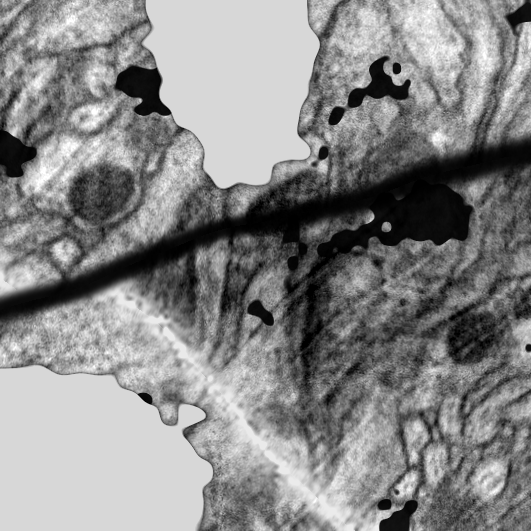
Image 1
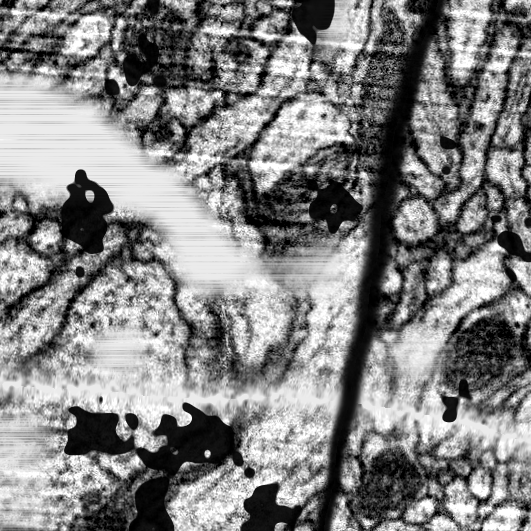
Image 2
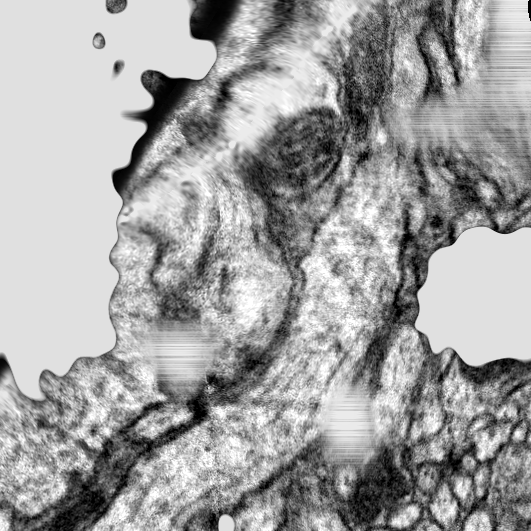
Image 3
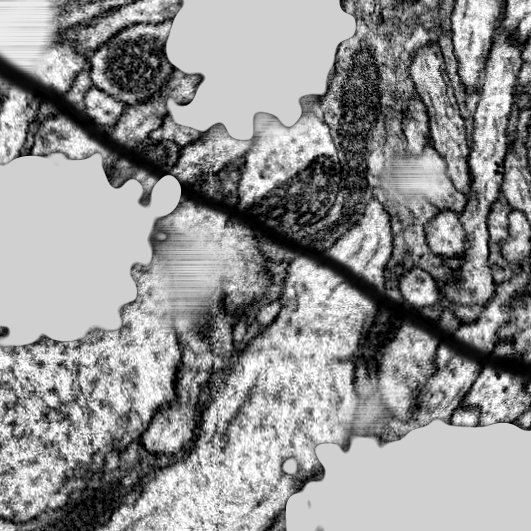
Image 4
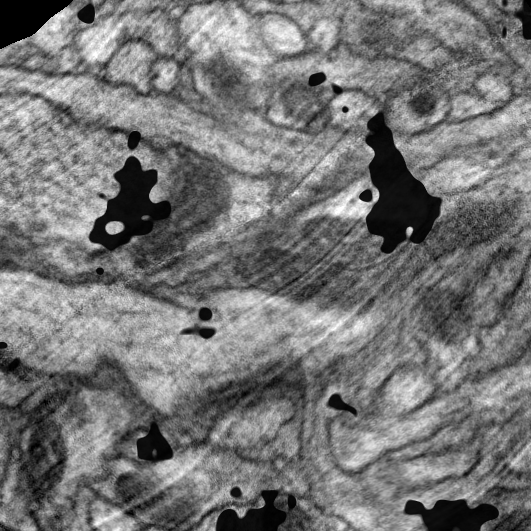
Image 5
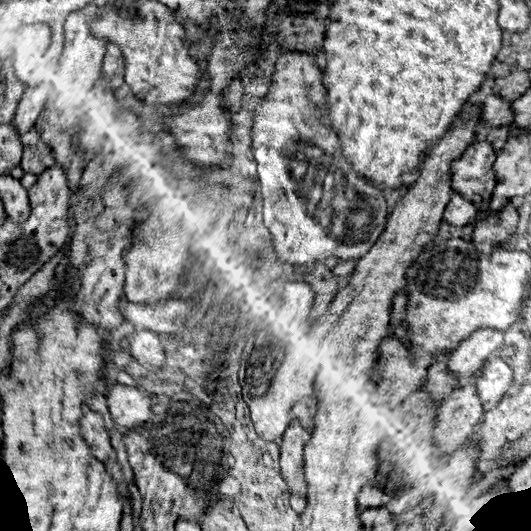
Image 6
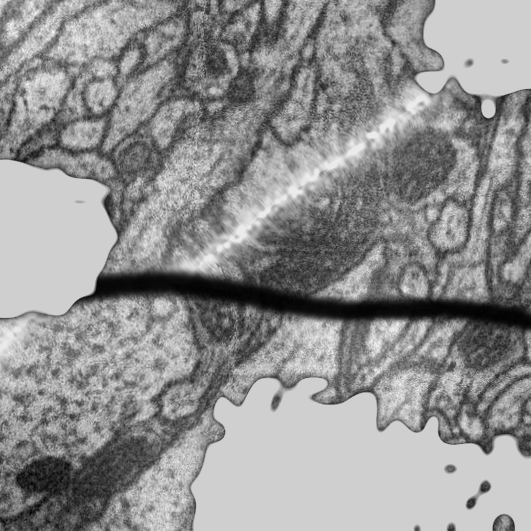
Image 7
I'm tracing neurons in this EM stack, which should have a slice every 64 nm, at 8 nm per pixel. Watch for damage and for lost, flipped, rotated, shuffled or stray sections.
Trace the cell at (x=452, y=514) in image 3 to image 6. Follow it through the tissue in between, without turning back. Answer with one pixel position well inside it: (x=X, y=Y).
(x=6, y=154)

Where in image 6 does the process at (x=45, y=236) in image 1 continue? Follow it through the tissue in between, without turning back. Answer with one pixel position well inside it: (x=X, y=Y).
(x=489, y=232)

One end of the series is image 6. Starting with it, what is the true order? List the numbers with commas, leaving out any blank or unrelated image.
6, 1, 7, 5, 4, 2, 3

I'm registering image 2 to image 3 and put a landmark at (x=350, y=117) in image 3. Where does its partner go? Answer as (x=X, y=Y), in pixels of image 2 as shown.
(x=364, y=143)

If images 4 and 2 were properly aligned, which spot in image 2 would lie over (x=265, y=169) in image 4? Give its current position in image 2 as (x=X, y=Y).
(x=272, y=158)

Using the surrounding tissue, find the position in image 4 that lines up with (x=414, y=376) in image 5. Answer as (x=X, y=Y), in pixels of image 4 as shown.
(x=435, y=216)

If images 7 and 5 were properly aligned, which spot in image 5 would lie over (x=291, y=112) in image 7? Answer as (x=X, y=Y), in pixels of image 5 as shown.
(x=438, y=180)

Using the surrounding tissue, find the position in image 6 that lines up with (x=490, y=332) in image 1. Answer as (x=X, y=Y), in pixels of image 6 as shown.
(x=6, y=264)

